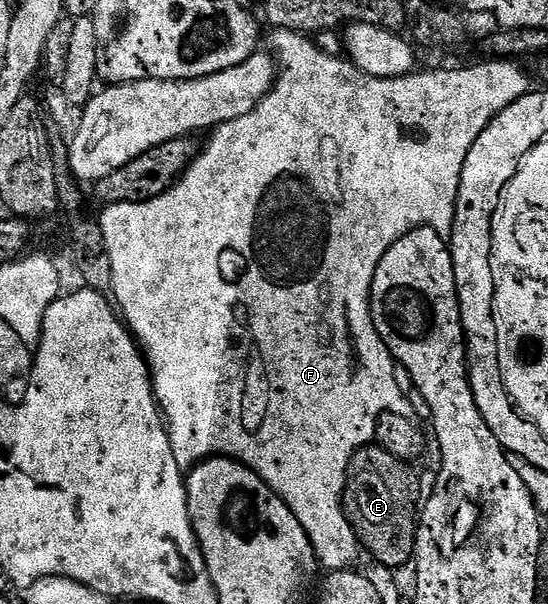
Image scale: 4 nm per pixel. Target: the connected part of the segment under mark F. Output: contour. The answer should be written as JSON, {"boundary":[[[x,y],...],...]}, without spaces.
{"boundary":[[[277,29],[271,35],[273,36],[273,47],[271,46],[271,48],[278,58],[279,73],[272,90],[256,104],[254,111],[250,111],[250,115],[242,115],[242,119],[234,119],[225,125],[217,125],[215,129],[211,130],[209,137],[212,138],[209,139],[208,146],[205,149],[203,146],[199,150],[198,155],[193,159],[188,170],[184,172],[184,176],[172,188],[167,189],[161,197],[155,197],[149,201],[109,205],[103,210],[104,214],[98,217],[98,221],[104,231],[104,251],[108,254],[110,267],[112,268],[112,287],[110,293],[114,298],[115,308],[122,314],[124,324],[128,326],[132,336],[136,338],[139,348],[148,362],[148,371],[152,375],[152,391],[156,394],[156,403],[160,406],[160,412],[163,420],[166,422],[170,447],[174,451],[174,459],[178,459],[181,469],[185,471],[191,469],[193,465],[199,465],[200,462],[208,460],[210,457],[231,457],[233,461],[241,461],[245,467],[254,470],[284,500],[286,507],[290,507],[290,511],[294,511],[298,523],[302,523],[302,527],[314,547],[319,566],[327,572],[343,572],[353,568],[358,555],[360,556],[359,541],[344,513],[342,504],[344,483],[348,472],[348,465],[352,461],[352,455],[353,453],[357,453],[359,449],[365,448],[375,438],[376,420],[382,414],[400,413],[404,417],[415,418],[415,409],[408,402],[408,394],[398,387],[398,382],[394,379],[394,369],[397,365],[396,360],[394,360],[392,352],[388,350],[386,343],[380,338],[378,331],[374,327],[374,319],[372,318],[372,280],[376,274],[376,268],[382,259],[382,255],[386,255],[388,248],[398,239],[402,239],[402,235],[406,235],[412,229],[427,227],[433,229],[442,238],[451,238],[452,228],[454,227],[454,215],[456,214],[456,200],[458,199],[458,191],[460,190],[460,176],[462,175],[462,167],[466,163],[466,155],[470,151],[470,147],[474,147],[478,135],[482,135],[482,131],[486,131],[488,124],[502,110],[510,107],[510,103],[514,103],[527,95],[530,91],[530,85],[528,85],[527,75],[516,66],[519,64],[512,59],[484,59],[481,60],[481,65],[472,65],[469,69],[432,69],[429,73],[413,71],[407,77],[394,77],[391,79],[386,77],[371,77],[363,73],[357,65],[352,64],[351,61],[345,59],[343,56],[340,56],[340,58],[335,57],[332,53],[319,53],[316,50],[315,43],[312,42],[315,40],[309,39],[303,33],[298,33],[291,29]]]}

